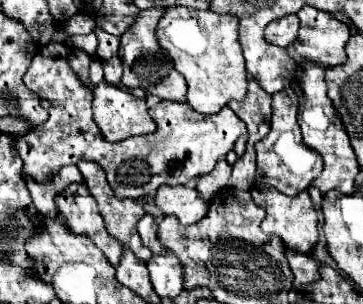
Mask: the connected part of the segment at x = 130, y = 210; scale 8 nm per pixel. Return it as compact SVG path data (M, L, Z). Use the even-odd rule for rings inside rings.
M83 160L83 162L77 164L77 168L81 170L81 174L83 174L83 178L85 178L85 182L87 182L87 186L89 186L91 194L93 194L93 198L95 198L97 204L99 204L101 216L105 218L105 228L107 228L107 232L109 232L111 236L115 236L115 238L123 244L123 248L131 248L131 250L135 252L135 256L139 256L141 260L149 260L151 250L149 250L149 248L143 248L143 242L139 240L139 234L137 234L137 222L139 222L141 216L145 214L143 206L141 206L139 202L131 200L131 198L125 198L125 200L123 200L123 198L117 198L115 192L111 190L111 186L107 184L107 176L105 176L105 172L103 172L103 168L101 168L99 164Z

